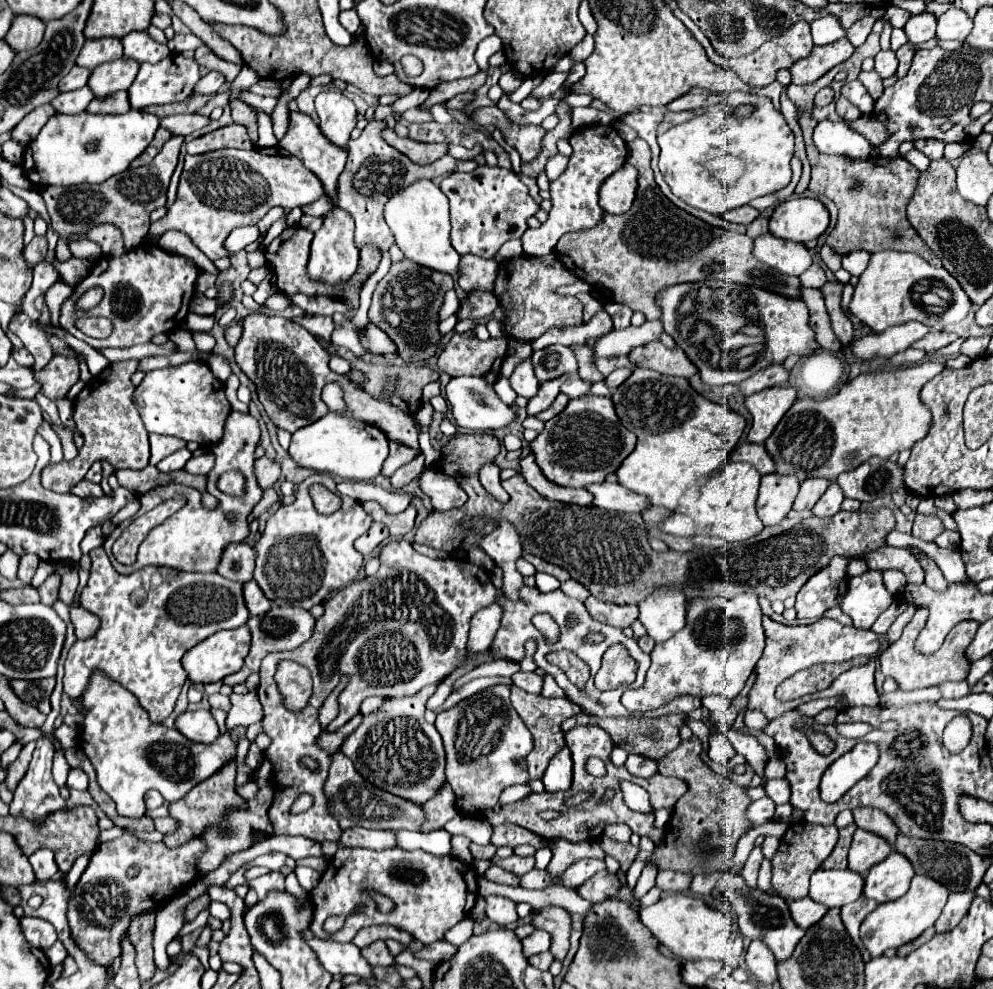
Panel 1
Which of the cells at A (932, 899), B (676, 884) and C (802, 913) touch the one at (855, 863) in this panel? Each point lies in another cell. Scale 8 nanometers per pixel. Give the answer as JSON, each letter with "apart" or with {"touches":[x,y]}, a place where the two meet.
{"A":"apart","B":"apart","C":"apart"}

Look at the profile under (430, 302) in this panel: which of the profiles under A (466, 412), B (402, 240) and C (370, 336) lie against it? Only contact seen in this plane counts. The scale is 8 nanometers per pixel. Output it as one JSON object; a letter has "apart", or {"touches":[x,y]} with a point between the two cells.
{"A":"apart","B":{"touches":[429,268]},"C":{"touches":[387,335]}}

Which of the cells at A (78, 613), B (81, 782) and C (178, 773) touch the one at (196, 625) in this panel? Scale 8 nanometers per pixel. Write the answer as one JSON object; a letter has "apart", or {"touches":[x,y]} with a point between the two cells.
{"A":{"touches":[93,614]},"B":"apart","C":{"touches":[123,688]}}

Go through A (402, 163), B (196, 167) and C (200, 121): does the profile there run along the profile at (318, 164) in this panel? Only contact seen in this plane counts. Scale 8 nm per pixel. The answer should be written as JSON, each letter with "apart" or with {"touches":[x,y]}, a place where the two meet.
{"A":{"touches":[341,173]},"B":{"touches":[305,166]},"C":"apart"}

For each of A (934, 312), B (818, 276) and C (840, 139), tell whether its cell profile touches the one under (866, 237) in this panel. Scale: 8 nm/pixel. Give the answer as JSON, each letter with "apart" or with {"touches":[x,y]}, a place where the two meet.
{"A":{"touches":[921,257]},"B":"apart","C":{"touches":[833,154]}}

